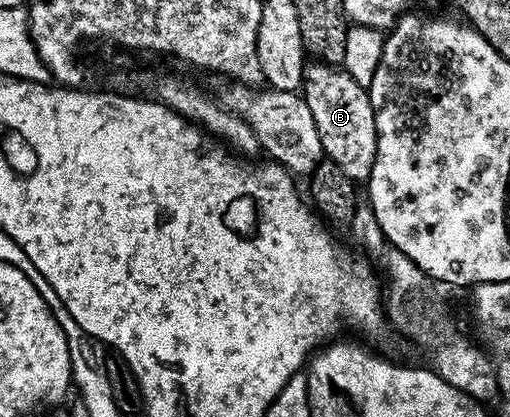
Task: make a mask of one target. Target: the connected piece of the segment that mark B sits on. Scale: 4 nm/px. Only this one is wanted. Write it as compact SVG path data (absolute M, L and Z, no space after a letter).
M315 60L304 69L301 93L309 104L309 112L313 112L313 124L317 124L324 155L354 183L366 183L373 172L373 160L377 156L376 111L368 87L357 84L344 69Z

